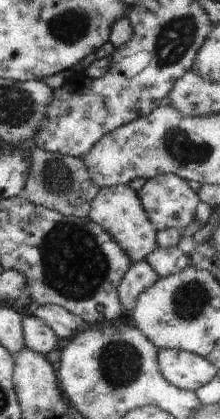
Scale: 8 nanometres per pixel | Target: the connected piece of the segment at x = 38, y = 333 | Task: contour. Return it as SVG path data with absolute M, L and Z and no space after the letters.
M23 316L21 326L24 347L29 350L44 356L50 350L60 346L60 341L55 337L55 334L36 317Z

